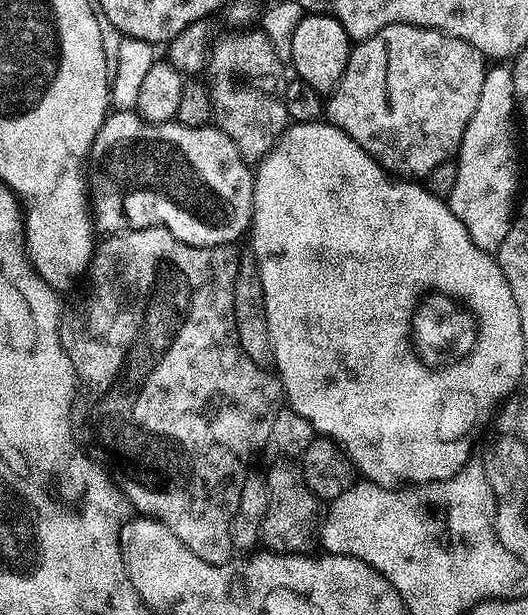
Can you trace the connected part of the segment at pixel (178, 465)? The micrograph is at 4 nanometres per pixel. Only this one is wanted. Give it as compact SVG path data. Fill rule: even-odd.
M165 226L126 230L122 234L105 237L103 241L101 246L99 243L95 247L87 275L79 287L80 295L69 306L67 303L60 315L62 348L66 356L70 356L78 383L76 401L72 403L72 434L84 453L107 469L137 515L158 519L170 528L170 532L174 532L174 536L178 536L178 540L182 540L182 544L186 544L186 548L190 548L190 552L194 552L194 556L202 556L202 560L215 566L224 566L234 555L230 524L238 508L238 496L242 496L242 484L250 473L251 466L248 465L260 446L269 445L274 416L278 416L282 408L279 377L272 370L258 368L258 364L254 364L254 360L250 360L238 344L234 324L234 280L238 276L241 251L232 244L191 246L175 238Z

